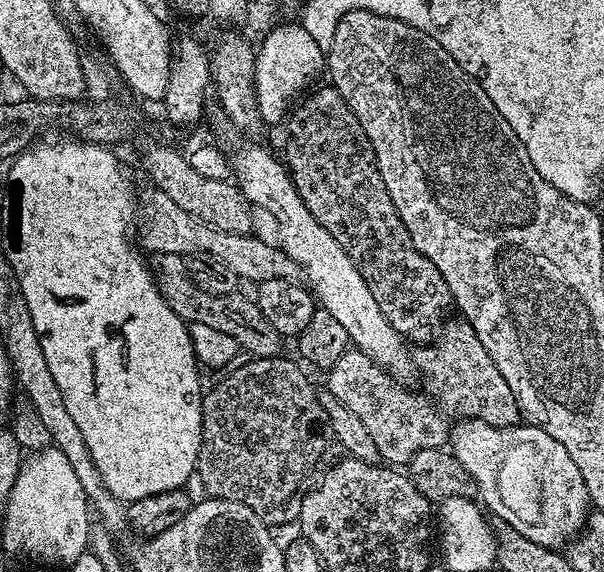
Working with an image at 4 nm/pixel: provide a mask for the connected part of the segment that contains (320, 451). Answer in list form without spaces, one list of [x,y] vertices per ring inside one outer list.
[[[283,355],[279,356],[257,356],[255,358],[245,359],[245,364],[241,368],[233,367],[229,376],[224,376],[212,389],[205,391],[202,396],[202,438],[200,439],[200,453],[196,463],[196,472],[198,480],[204,483],[204,488],[209,497],[217,500],[229,500],[230,502],[242,502],[254,510],[270,526],[277,526],[288,515],[293,515],[294,510],[299,509],[306,493],[312,491],[320,485],[320,480],[324,474],[332,469],[341,455],[342,449],[340,443],[336,441],[334,429],[330,424],[330,418],[327,417],[326,410],[319,405],[317,396],[318,388],[308,381],[308,376],[292,360],[284,360]]]

